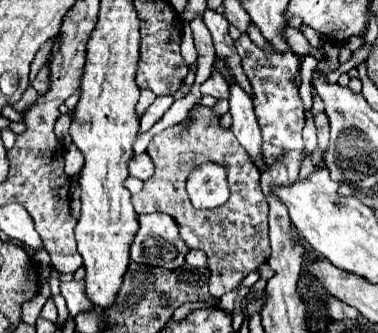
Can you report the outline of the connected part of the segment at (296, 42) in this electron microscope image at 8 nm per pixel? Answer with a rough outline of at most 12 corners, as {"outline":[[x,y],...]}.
{"outline":[[283,28],[287,44],[299,56],[313,54],[323,58],[323,50],[313,48],[299,28]]}

